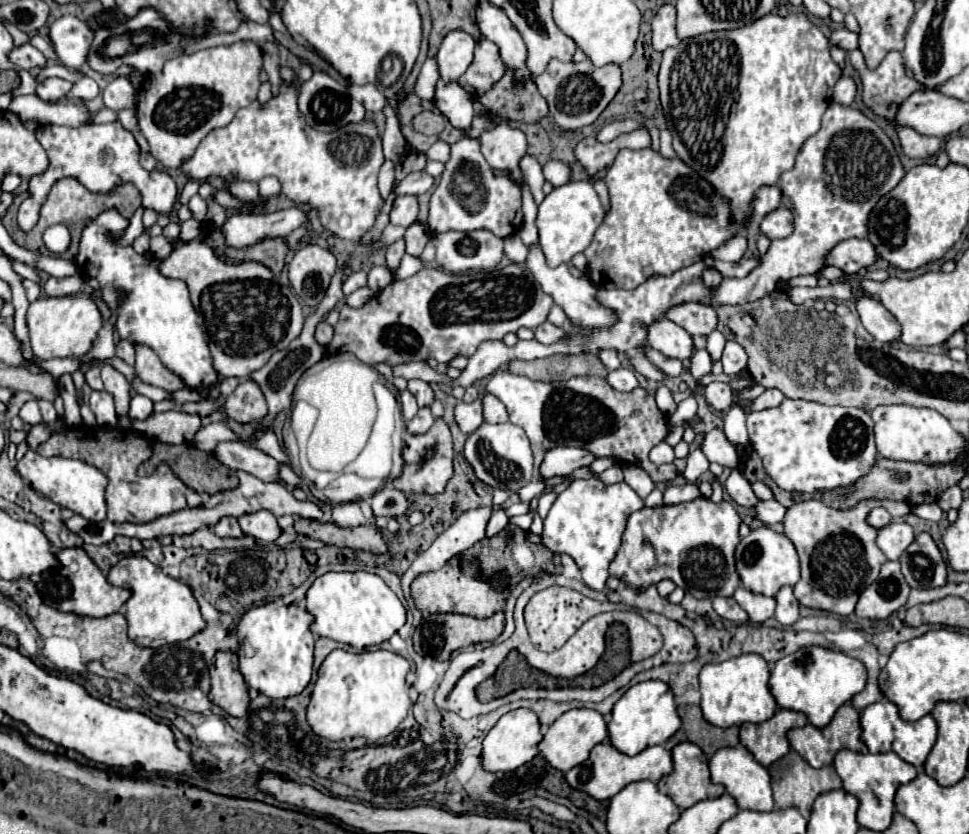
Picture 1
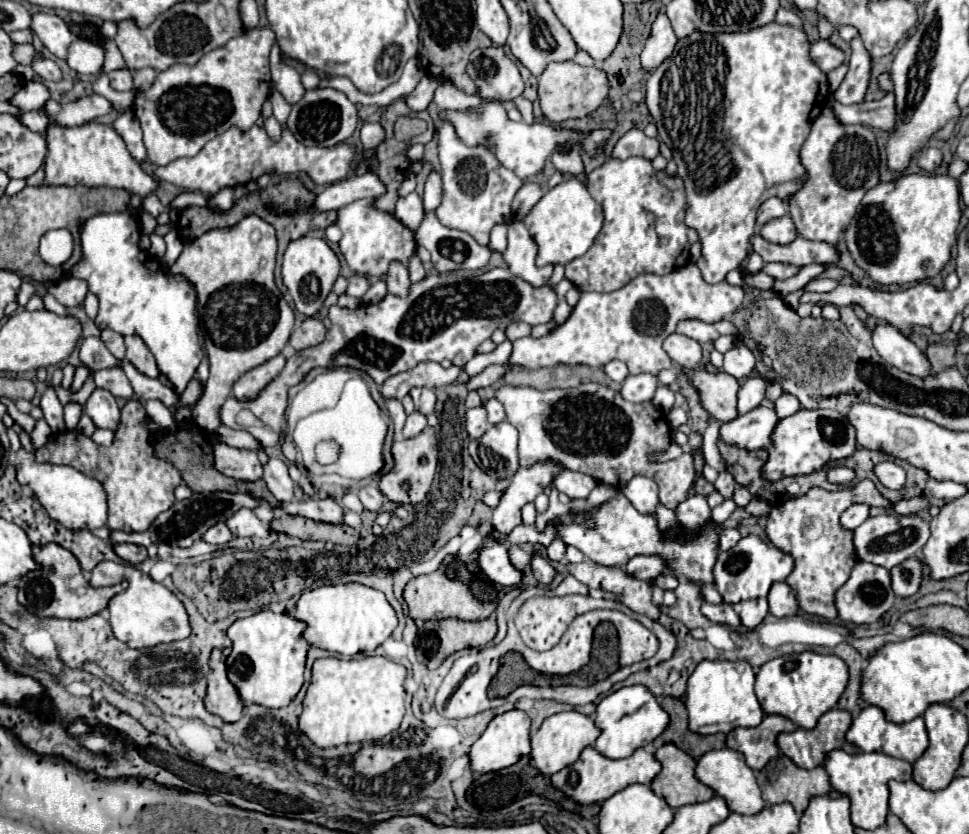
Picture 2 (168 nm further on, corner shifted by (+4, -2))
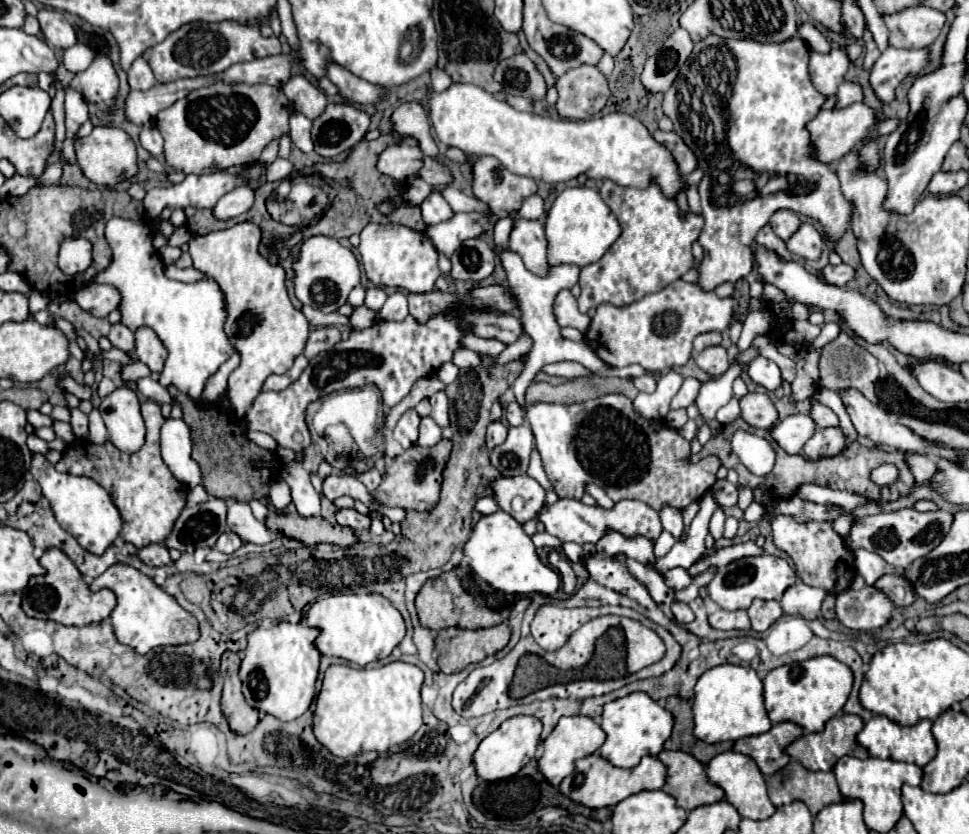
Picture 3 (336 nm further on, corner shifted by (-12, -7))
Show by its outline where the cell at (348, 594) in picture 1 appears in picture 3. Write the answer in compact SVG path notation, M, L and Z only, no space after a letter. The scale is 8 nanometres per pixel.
M338 593L324 597L310 607L310 611L306 613L306 621L310 627L320 629L316 647L322 655L348 659L360 667L388 657L406 635L402 613L378 593Z

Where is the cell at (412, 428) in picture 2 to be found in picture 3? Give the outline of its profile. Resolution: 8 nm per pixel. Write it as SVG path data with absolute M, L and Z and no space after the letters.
M424 417L420 423L420 437L418 437L418 445L422 447L432 447L442 439L442 429L436 425L436 421L432 417Z

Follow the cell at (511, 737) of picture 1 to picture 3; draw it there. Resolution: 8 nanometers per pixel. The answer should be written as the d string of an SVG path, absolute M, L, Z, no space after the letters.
M518 715L504 721L494 733L490 733L480 743L480 747L474 753L474 765L478 777L486 781L498 781L516 775L534 757L536 747L540 743L540 733L542 733L542 723L532 715Z

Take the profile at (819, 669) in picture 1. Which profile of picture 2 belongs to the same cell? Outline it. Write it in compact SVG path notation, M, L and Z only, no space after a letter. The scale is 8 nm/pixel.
M800 652L790 656L780 656L764 666L756 674L756 696L764 714L780 714L790 718L800 728L814 728L816 720L834 708L846 690L848 684L848 666L844 660L832 654L818 652Z

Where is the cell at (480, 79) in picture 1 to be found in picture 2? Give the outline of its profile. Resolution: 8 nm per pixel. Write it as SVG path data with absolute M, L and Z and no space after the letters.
M496 46L474 50L470 54L468 74L480 88L480 98L484 100L514 100L524 90L518 66Z

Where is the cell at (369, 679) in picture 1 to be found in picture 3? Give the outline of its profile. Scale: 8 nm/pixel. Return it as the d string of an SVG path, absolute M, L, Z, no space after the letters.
M402 661L364 669L330 665L326 669L322 689L316 699L316 739L336 757L350 757L362 751L384 753L390 747L408 741L422 725L422 681L422 669Z

